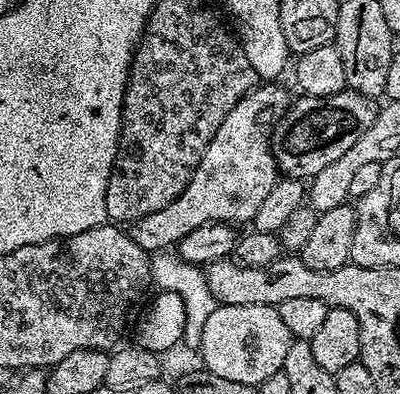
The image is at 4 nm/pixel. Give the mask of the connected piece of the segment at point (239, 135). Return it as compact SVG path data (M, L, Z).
M260 83L250 90L222 119L222 127L210 139L188 185L169 205L131 222L128 237L151 255L171 250L194 227L224 221L233 227L247 226L258 207L276 186L278 170L272 154L272 128L288 110L290 96L280 83Z

